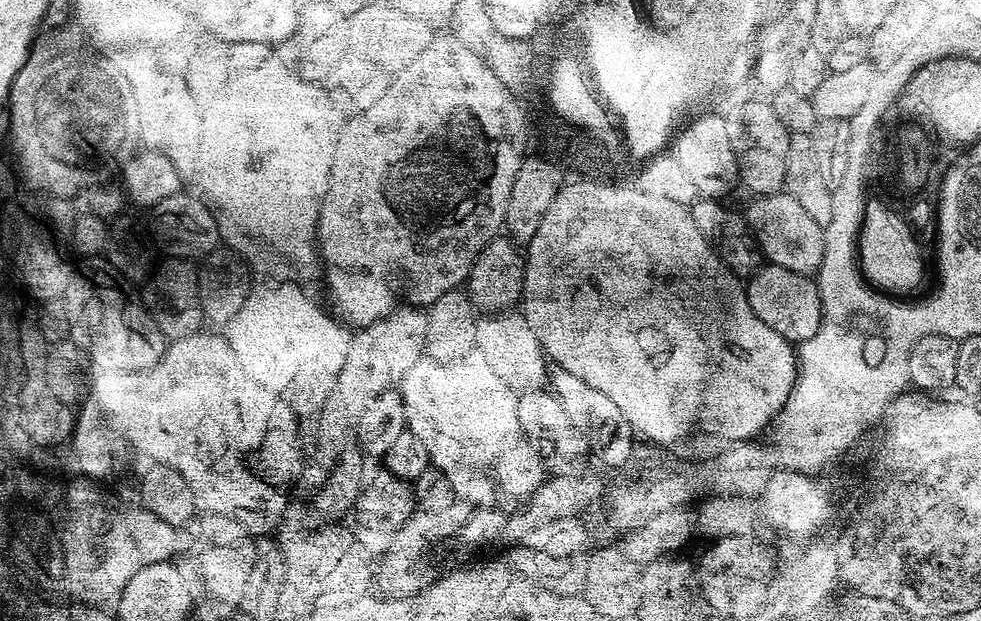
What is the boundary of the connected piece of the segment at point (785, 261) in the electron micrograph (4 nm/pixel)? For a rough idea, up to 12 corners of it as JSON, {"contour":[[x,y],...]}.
{"contour":[[790,195],[765,199],[754,233],[763,255],[819,281],[826,229]]}

